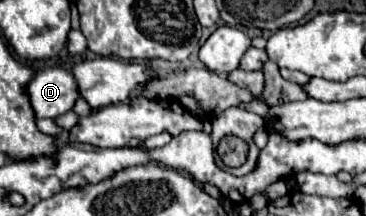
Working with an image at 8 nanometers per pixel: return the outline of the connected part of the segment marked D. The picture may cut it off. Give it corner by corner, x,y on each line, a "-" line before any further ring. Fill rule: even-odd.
45,68
25,86
35,118
55,118
71,110
79,98
77,82
65,68

